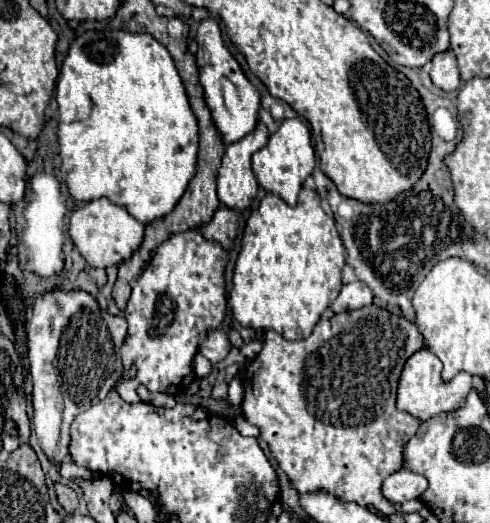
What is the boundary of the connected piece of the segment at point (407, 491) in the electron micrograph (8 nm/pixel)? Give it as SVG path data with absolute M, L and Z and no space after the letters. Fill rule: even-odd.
M407 468L397 470L383 482L383 496L393 504L403 504L407 500L419 498L427 488L427 480L419 474L413 474Z

